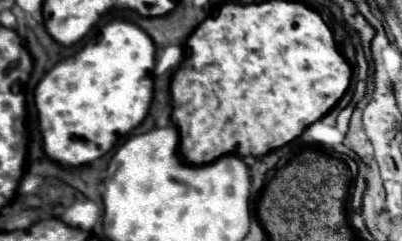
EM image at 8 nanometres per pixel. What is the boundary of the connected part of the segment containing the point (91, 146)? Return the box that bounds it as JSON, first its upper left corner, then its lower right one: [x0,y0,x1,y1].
[35,20,155,170]

